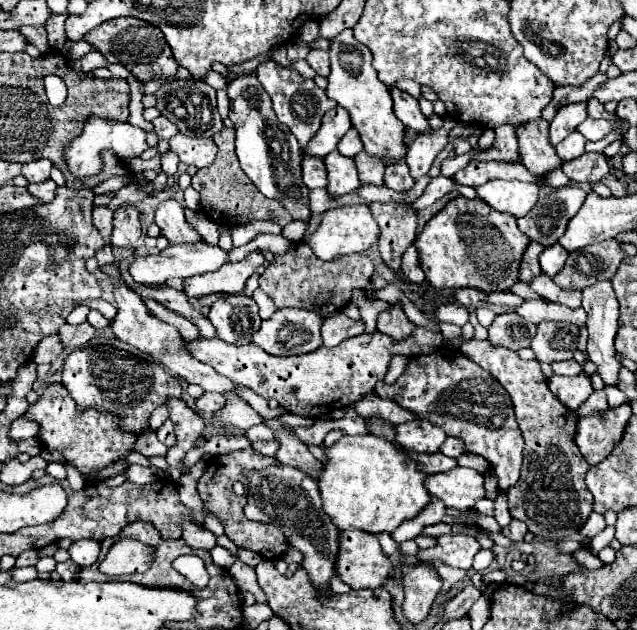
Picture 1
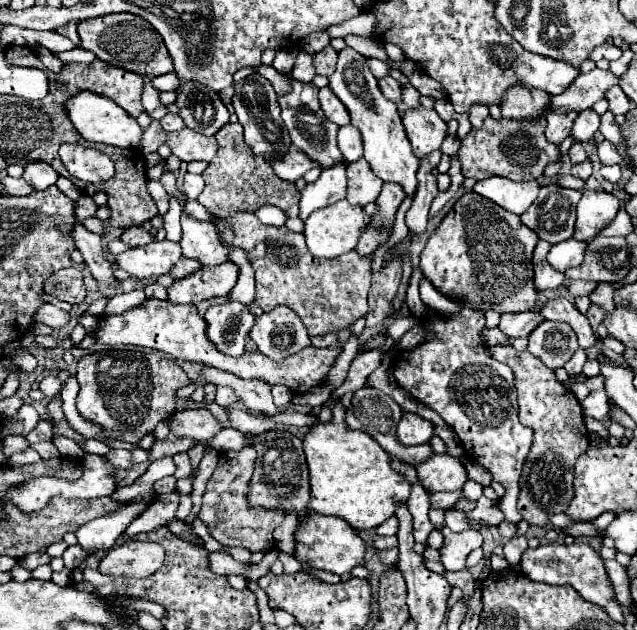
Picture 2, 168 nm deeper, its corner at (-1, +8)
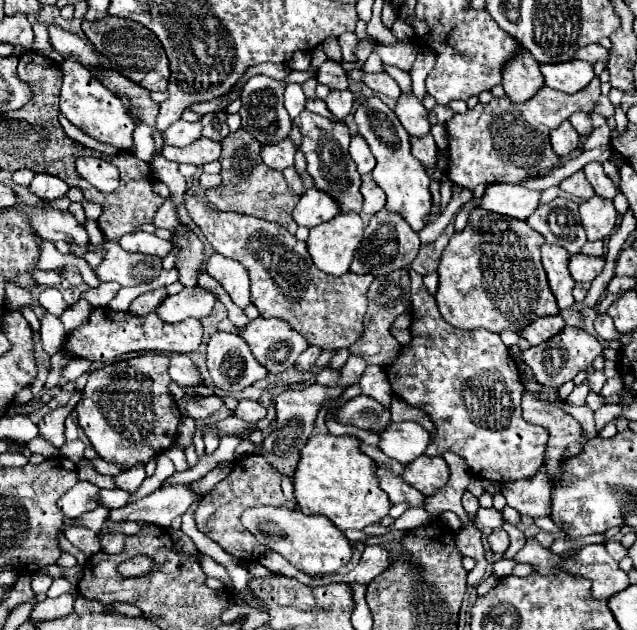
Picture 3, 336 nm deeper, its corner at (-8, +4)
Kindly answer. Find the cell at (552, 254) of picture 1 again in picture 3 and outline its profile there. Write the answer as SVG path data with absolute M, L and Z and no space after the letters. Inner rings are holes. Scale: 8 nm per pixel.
M576 254L570 258L570 274L576 282L592 282L604 270L604 258Z

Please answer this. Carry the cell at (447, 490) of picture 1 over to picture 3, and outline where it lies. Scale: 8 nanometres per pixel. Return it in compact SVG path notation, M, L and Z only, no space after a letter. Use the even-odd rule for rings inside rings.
M424 454L412 460L402 472L404 482L408 482L412 488L426 496L440 490L448 482L448 476L450 470L444 458L428 458Z

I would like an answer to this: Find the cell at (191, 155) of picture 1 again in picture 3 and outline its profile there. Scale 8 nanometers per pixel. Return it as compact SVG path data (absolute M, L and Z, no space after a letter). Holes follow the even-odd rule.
M200 138L196 142L192 142L190 146L184 148L176 148L176 146L164 146L162 148L162 156L166 160L172 162L186 162L186 164L196 164L196 166L204 166L208 162L218 160L220 156L220 142L208 140L208 138Z

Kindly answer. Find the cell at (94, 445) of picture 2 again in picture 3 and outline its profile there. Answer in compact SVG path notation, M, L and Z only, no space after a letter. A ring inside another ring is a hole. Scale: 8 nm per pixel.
M74 440L74 442L66 442L62 448L60 448L60 456L72 460L74 464L78 464L82 458L84 458L84 444L80 440Z

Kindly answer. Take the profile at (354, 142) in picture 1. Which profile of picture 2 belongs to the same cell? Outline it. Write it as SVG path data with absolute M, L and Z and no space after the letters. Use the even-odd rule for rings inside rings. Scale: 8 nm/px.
M341 126L337 142L339 142L339 150L341 150L341 154L347 162L355 162L363 156L363 152L361 152L361 134L357 132L357 128Z

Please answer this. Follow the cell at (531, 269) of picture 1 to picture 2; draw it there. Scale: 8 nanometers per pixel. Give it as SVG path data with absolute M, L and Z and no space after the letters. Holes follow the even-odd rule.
M539 240L537 246L535 246L535 252L533 252L533 270L535 270L535 288L537 290L547 290L547 288L557 288L563 284L565 276L557 270L553 270L549 266L549 262L545 260L547 252L549 252L551 244L545 242L545 240Z

